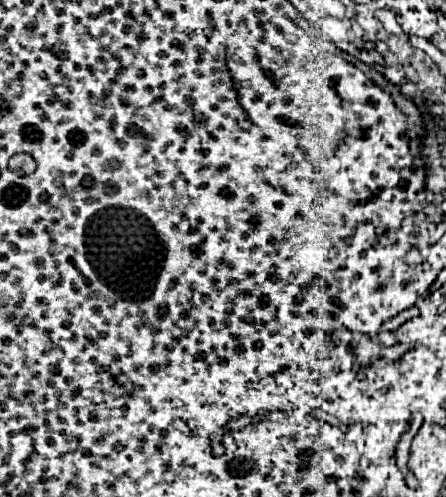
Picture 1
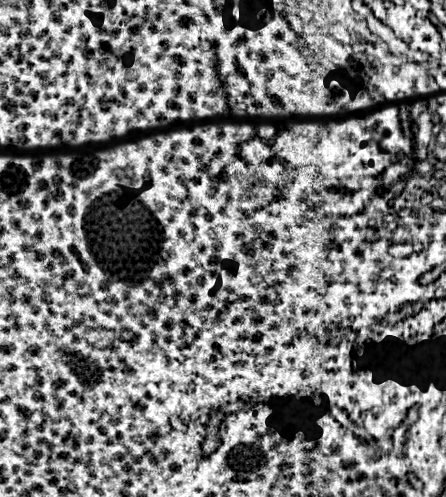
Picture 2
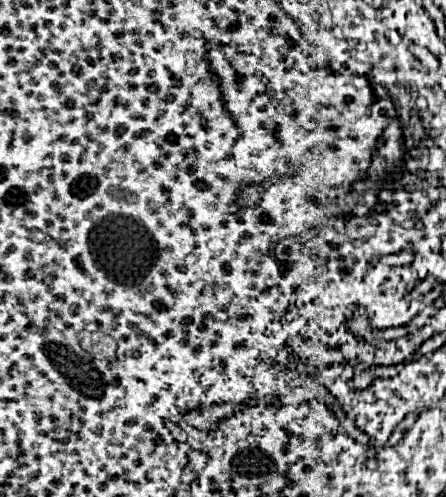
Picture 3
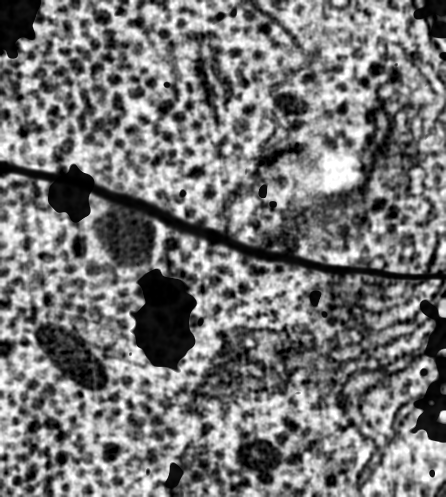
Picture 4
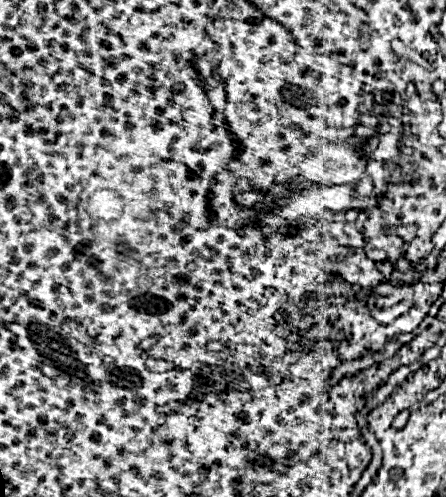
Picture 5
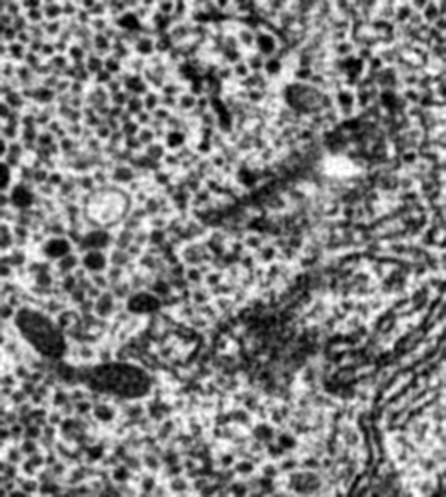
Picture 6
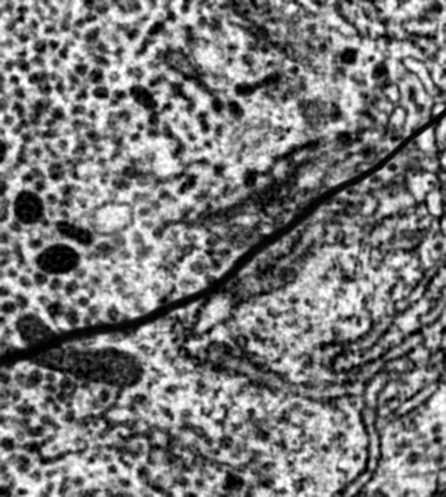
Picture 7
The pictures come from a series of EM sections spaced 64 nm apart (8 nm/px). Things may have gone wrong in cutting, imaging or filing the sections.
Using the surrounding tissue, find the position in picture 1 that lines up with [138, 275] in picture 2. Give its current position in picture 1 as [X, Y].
[139, 286]

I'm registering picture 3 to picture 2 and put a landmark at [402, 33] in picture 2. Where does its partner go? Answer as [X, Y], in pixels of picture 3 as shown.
[401, 22]

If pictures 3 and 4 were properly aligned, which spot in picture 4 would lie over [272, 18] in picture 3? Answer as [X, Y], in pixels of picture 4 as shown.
[271, 26]

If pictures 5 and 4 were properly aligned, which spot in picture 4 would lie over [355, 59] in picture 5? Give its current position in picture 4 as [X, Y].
[354, 66]

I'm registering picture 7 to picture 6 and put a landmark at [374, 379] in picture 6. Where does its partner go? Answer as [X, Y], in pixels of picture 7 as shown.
[371, 374]

